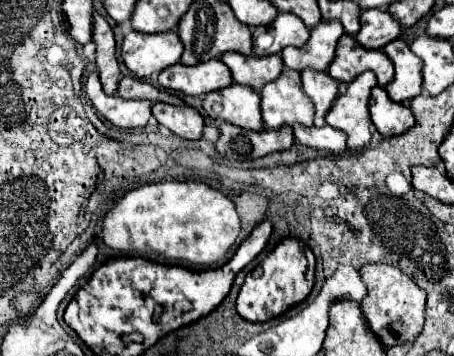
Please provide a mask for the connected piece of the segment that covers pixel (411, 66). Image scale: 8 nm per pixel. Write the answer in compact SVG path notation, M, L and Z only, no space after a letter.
M394 39L384 47L384 53L394 63L394 79L384 87L390 99L398 103L422 93L422 61L410 51L404 39Z

